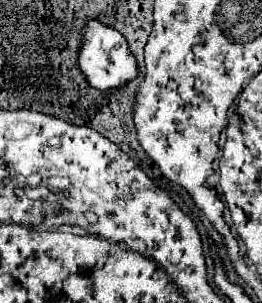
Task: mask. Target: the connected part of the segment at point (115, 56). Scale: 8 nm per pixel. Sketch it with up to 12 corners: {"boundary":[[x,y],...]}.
{"boundary":[[94,20],[78,60],[90,86],[118,88],[138,74],[126,38]]}

